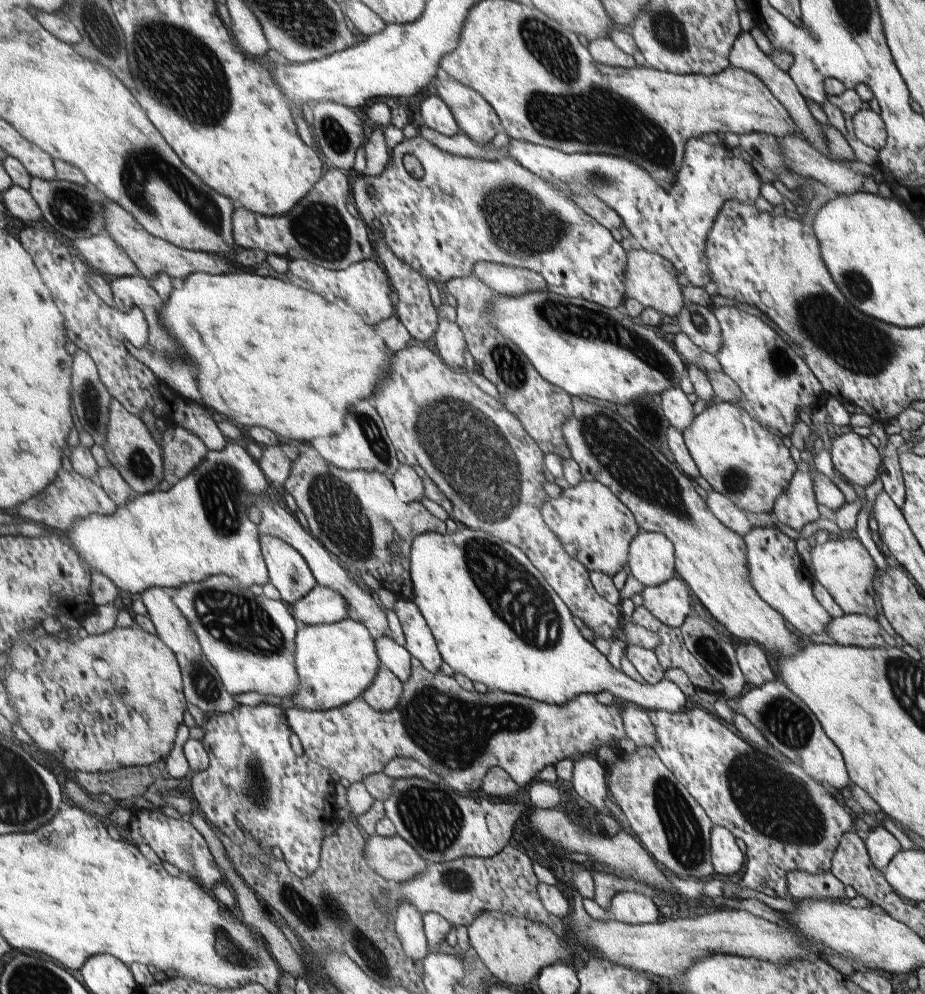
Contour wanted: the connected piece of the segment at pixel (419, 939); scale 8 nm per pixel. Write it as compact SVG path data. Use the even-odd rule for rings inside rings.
M402 899L397 906L397 931L406 954L414 960L423 960L430 952L423 925L423 914L414 903Z

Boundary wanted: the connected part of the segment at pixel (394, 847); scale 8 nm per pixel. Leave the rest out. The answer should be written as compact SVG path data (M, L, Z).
M376 834L366 836L366 840L367 863L393 884L406 883L425 872L429 862L400 835L381 837Z

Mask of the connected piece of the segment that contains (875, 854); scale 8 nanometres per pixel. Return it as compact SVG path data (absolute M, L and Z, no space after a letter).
M878 825L869 831L865 845L876 868L884 870L902 850L900 842L885 827Z

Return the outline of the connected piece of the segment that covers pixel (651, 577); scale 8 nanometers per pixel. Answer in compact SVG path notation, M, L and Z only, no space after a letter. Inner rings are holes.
M642 530L629 548L628 566L633 577L644 586L665 583L676 576L673 541L662 533Z

